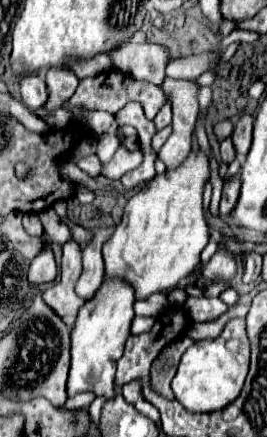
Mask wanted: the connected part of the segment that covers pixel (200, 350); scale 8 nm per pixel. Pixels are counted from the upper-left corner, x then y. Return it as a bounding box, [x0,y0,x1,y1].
[173,318,249,412]

